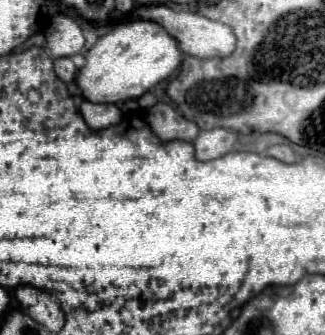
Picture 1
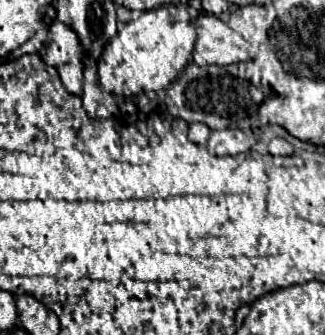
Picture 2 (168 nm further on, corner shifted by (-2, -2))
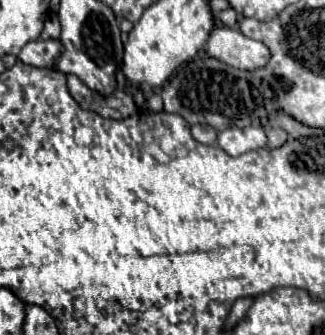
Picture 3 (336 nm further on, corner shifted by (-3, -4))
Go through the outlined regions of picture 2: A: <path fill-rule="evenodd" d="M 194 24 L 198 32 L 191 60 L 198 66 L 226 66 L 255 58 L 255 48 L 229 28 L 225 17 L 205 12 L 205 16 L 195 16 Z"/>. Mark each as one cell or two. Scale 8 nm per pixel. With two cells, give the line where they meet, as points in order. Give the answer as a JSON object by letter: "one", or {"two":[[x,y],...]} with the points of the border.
{"A":"one"}

